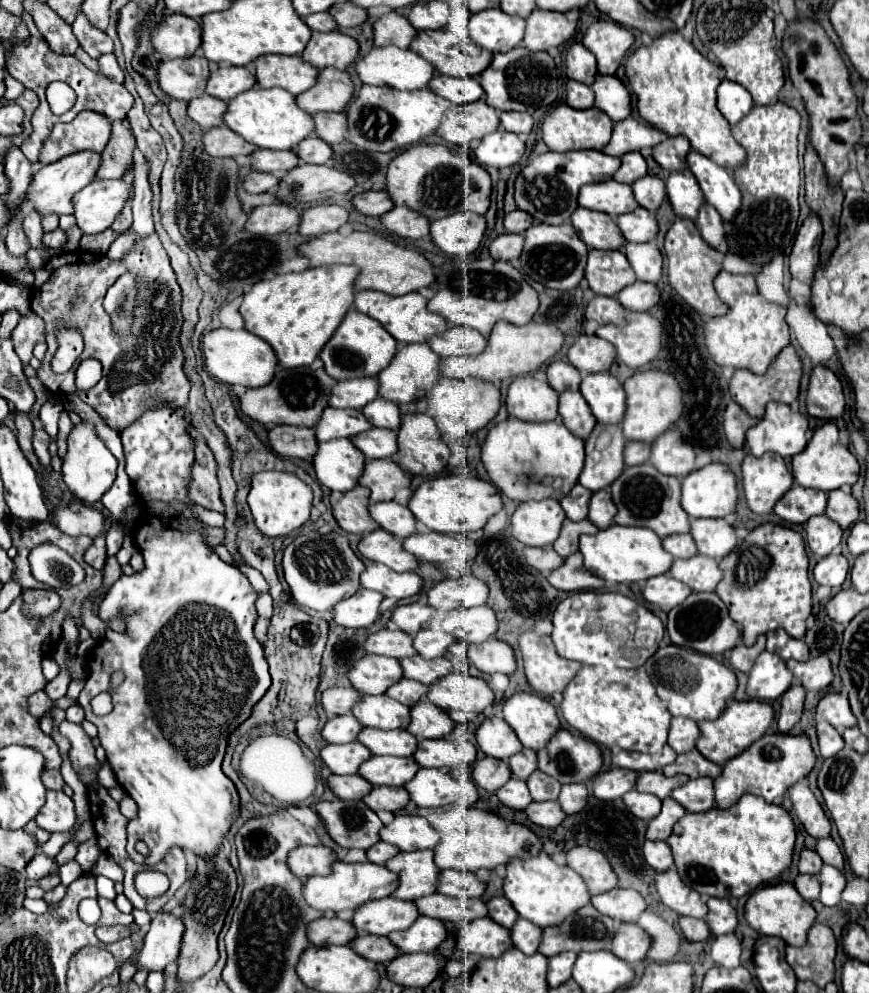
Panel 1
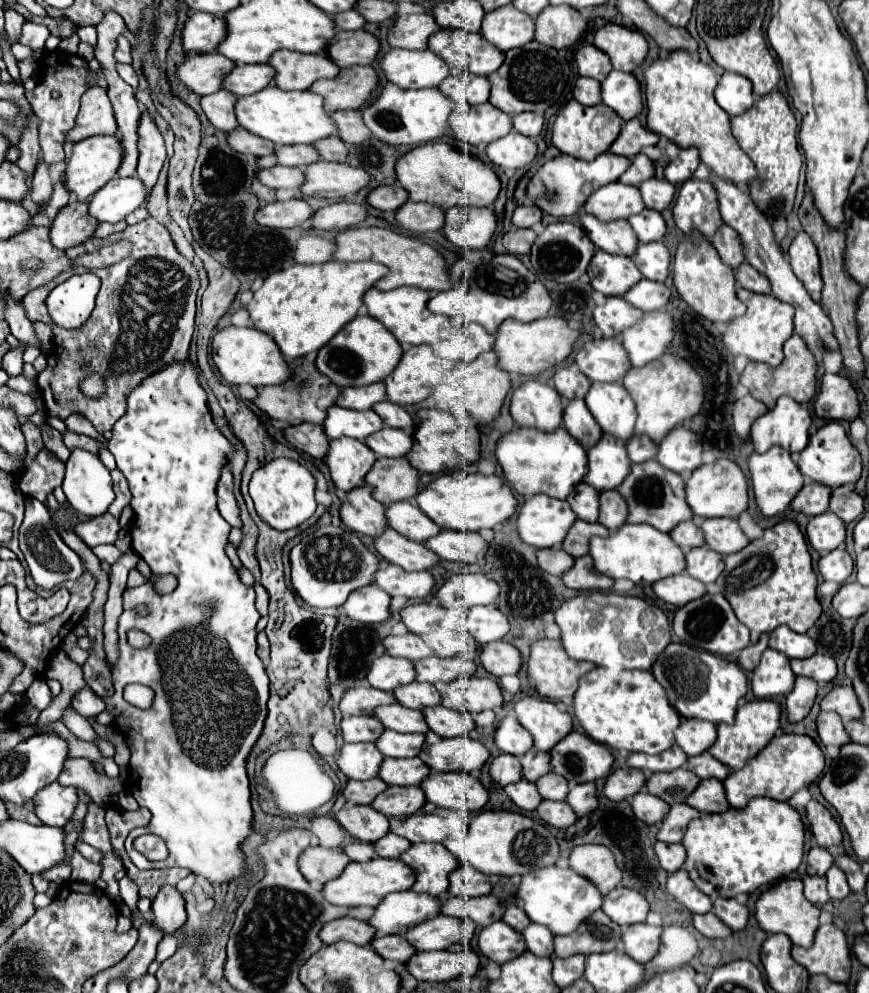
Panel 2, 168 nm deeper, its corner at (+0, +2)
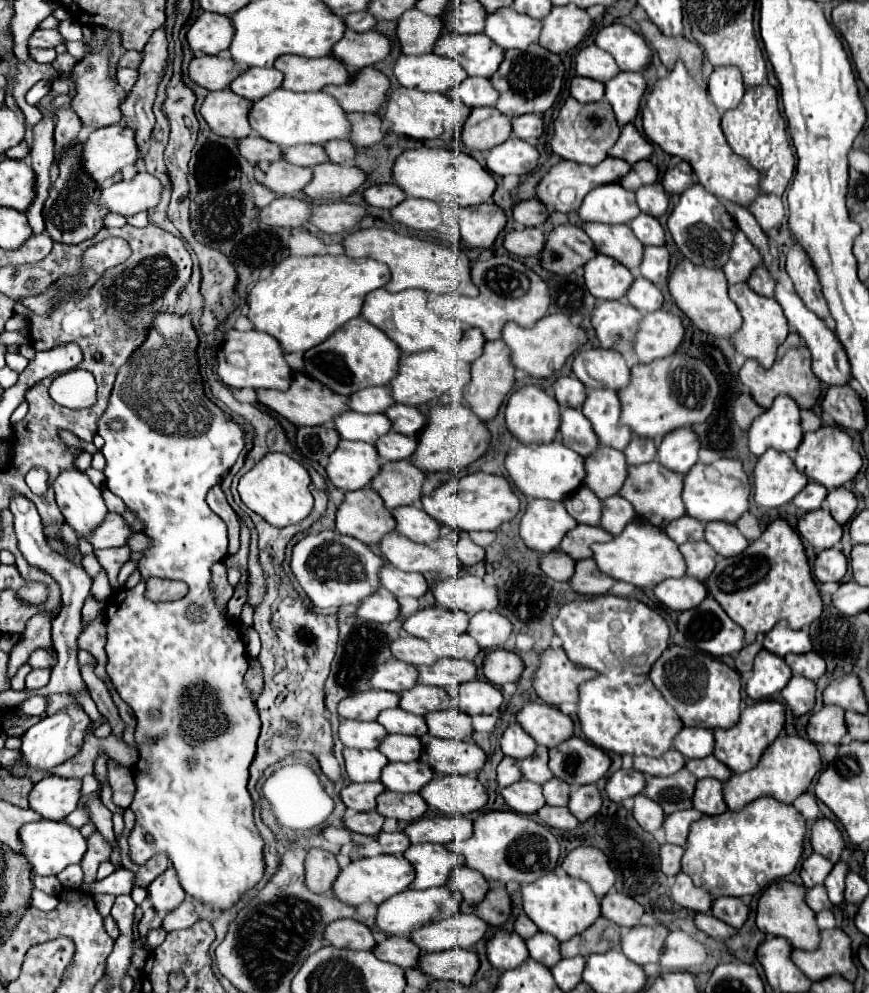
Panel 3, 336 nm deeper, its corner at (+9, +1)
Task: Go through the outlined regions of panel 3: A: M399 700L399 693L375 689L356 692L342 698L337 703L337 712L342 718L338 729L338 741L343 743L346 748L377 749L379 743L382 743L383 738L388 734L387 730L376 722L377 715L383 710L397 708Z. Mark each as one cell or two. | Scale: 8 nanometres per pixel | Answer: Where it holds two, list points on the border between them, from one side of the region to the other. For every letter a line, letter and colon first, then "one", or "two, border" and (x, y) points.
A: two, border (342, 719), (352, 718), (375, 721)

